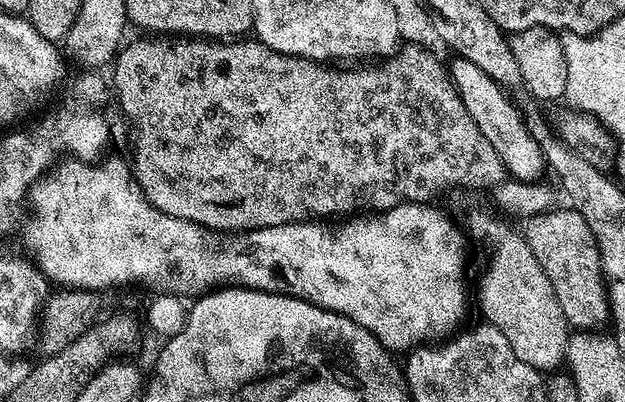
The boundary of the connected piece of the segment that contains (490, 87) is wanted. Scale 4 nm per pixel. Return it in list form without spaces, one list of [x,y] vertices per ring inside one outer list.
[[[459,58],[453,61],[453,64],[447,65],[447,70],[458,92],[458,98],[462,98],[462,106],[466,106],[466,111],[470,118],[474,118],[478,130],[482,130],[490,146],[494,146],[498,158],[502,158],[508,176],[513,181],[539,181],[546,172],[544,155],[538,142],[534,142],[530,130],[524,125],[519,107],[514,100],[512,104],[508,97],[511,95],[498,82],[494,82],[490,74],[485,74],[479,66],[474,66],[474,62]]]

